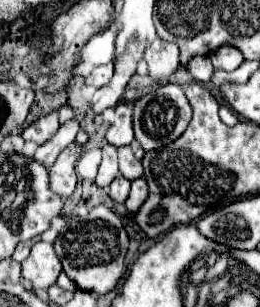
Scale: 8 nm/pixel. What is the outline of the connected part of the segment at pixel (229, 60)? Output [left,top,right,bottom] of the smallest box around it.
[211,45,243,71]

